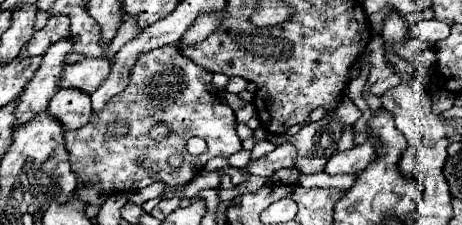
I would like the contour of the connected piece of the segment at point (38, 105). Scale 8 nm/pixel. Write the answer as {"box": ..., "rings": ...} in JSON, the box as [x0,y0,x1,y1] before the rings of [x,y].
{"box":[16,39,72,127],"rings":[[[62,39],[44,53],[38,71],[34,73],[32,81],[26,83],[26,87],[18,97],[16,127],[26,125],[38,113],[44,113],[48,109],[50,97],[58,91],[56,83],[60,79],[60,73],[64,69],[64,59],[70,49],[72,49],[72,39]]]}

